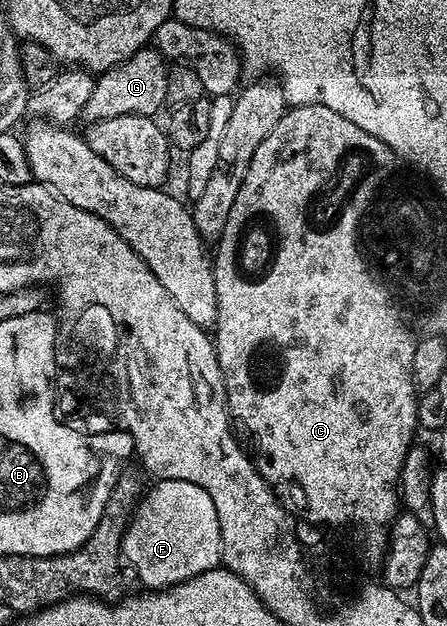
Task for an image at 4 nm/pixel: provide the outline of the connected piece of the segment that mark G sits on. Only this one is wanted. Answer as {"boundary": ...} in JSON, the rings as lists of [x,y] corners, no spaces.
{"boundary":[[[153,49],[137,51],[128,61],[112,69],[101,72],[94,80],[92,97],[88,97],[84,115],[87,120],[107,119],[121,115],[157,116],[157,111],[164,107],[168,93],[167,60]]]}

